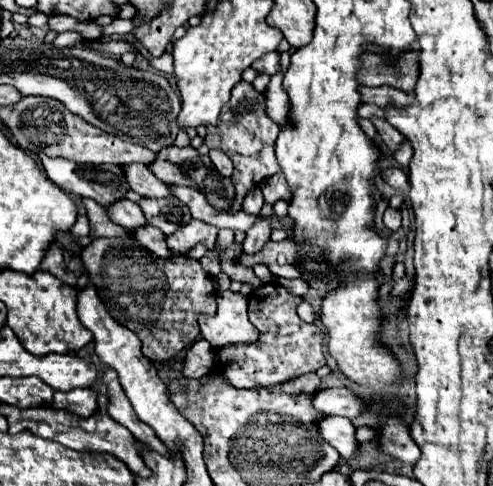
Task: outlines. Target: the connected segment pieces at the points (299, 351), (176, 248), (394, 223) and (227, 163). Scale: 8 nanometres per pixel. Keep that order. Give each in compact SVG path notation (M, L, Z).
M268 283L256 287L248 295L250 307L250 321L260 331L258 341L252 345L226 345L224 349L216 349L218 355L218 375L222 375L234 387L268 387L280 385L284 381L296 379L304 373L318 371L326 365L322 355L322 327L304 323L296 307L300 305L302 297L288 293L278 283Z
M192 219L188 225L184 225L174 235L168 237L168 247L170 247L172 253L186 253L196 243L206 243L208 249L214 249L216 235L218 235L216 227L212 227L212 225L204 223L204 221Z
M388 206L383 214L384 225L392 230L398 230L402 225L402 210L401 208L392 208Z
M210 151L210 159L212 159L214 167L216 167L224 177L230 177L230 175L232 175L232 161L230 161L222 151Z

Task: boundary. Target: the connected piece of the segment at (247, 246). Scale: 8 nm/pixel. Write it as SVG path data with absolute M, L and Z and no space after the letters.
M264 204L260 211L260 221L256 221L256 225L252 225L252 229L248 229L246 233L246 239L242 243L244 253L258 253L264 247L264 243L270 239L272 227L268 225L268 217L272 217L272 213L274 213L273 206Z

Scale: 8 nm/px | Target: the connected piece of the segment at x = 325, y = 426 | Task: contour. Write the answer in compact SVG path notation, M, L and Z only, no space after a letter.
M322 417L320 421L316 421L314 429L346 461L358 457L356 441L354 441L354 425L346 417Z

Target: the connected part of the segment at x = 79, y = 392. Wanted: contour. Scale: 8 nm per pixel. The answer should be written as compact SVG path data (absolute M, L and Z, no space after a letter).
M74 389L70 393L60 391L54 392L54 401L50 403L50 407L54 409L62 409L70 411L79 417L90 417L94 415L98 401L96 401L96 393L92 389Z

